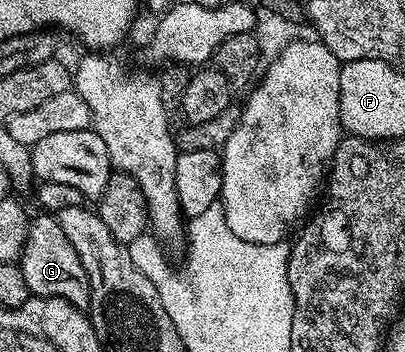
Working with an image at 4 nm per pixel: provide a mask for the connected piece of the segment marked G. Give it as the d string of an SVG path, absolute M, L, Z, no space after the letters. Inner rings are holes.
M47 212L40 215L40 218L32 217L27 223L27 239L23 245L23 255L18 260L25 284L36 298L60 298L80 308L90 307L89 276L81 264L81 256L73 252L73 244L69 244L65 232L61 232L58 217Z

